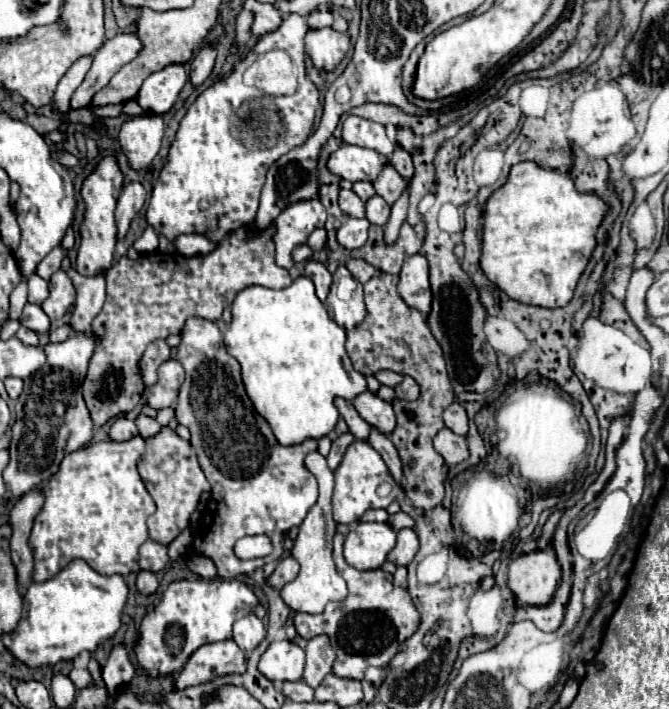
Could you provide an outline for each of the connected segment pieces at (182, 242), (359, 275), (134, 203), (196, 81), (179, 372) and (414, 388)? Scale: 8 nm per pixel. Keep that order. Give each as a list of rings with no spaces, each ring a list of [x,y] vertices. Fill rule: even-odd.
[[[183,234],[183,236],[177,236],[173,240],[175,248],[179,254],[183,256],[197,256],[197,254],[207,254],[215,248],[213,242],[209,242],[205,236],[201,234]]]
[[[351,258],[351,260],[347,260],[347,270],[355,276],[355,280],[359,280],[361,284],[365,284],[377,270],[371,266],[371,264],[367,264],[365,260],[361,260],[361,258]]]
[[[131,182],[129,186],[123,188],[123,192],[117,200],[117,210],[115,210],[117,240],[125,238],[125,232],[129,230],[131,218],[137,214],[137,210],[143,208],[143,202],[145,202],[145,188],[139,182]]]
[[[211,46],[201,48],[195,54],[193,62],[191,62],[191,72],[189,72],[191,84],[193,86],[201,86],[209,78],[211,70],[213,70],[213,64],[215,64],[215,50]]]
[[[167,360],[159,368],[159,380],[155,386],[151,386],[151,394],[147,398],[147,404],[155,410],[163,410],[169,406],[175,406],[179,388],[183,384],[183,366],[177,360]]]
[[[405,376],[403,384],[399,384],[395,388],[395,394],[399,400],[417,400],[419,398],[419,384],[411,376]]]

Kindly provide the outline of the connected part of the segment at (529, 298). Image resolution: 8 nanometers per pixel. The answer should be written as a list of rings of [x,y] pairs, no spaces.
[[[531,160],[519,162],[511,168],[507,182],[487,200],[481,236],[481,268],[495,286],[499,286],[507,296],[521,304],[543,308],[567,306],[575,294],[581,274],[593,256],[597,246],[595,234],[607,214],[609,206],[605,200],[595,192],[581,192],[569,174],[555,172],[553,168],[543,168]]]

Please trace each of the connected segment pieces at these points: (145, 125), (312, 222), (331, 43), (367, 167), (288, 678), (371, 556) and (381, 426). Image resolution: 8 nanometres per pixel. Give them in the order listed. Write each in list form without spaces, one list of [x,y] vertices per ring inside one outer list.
[[[153,114],[135,116],[121,126],[119,132],[121,150],[127,156],[127,162],[133,170],[143,170],[151,166],[153,158],[161,148],[163,128],[165,126],[161,116]]]
[[[319,198],[303,200],[293,206],[287,206],[277,218],[277,236],[275,236],[275,246],[277,246],[277,256],[275,262],[281,268],[291,268],[293,262],[293,250],[301,244],[307,242],[309,234],[315,228],[323,228],[325,224],[325,208]]]
[[[333,28],[309,30],[305,36],[305,54],[321,72],[333,72],[349,52],[349,46],[349,34],[337,32]]]
[[[341,144],[341,148],[333,152],[327,160],[327,168],[349,182],[375,182],[379,178],[379,172],[387,164],[389,160],[385,156],[379,156],[379,152],[371,152],[369,148],[359,148],[351,144]]]
[[[273,642],[267,652],[259,660],[259,670],[269,680],[279,682],[295,682],[303,676],[303,664],[305,664],[305,652],[289,642]]]
[[[377,522],[351,524],[349,534],[345,536],[343,554],[345,554],[345,560],[357,570],[377,570],[387,560],[387,554],[389,554],[389,550],[393,550],[395,540],[397,540],[397,532],[387,522],[385,524],[377,524]]]
[[[363,392],[353,400],[353,406],[357,408],[359,416],[363,416],[363,420],[367,420],[367,424],[377,428],[385,436],[389,436],[395,430],[393,406],[385,400],[381,400],[379,396],[375,396],[371,392]]]

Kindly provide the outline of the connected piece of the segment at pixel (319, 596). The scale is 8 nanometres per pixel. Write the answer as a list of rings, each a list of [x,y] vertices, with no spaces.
[[[319,452],[307,454],[305,466],[319,482],[319,502],[309,510],[307,518],[299,526],[299,534],[297,534],[297,540],[291,548],[291,554],[301,564],[301,570],[299,570],[299,576],[293,582],[289,582],[281,588],[281,598],[295,612],[321,614],[325,610],[327,602],[345,600],[347,584],[339,576],[339,572],[335,568],[335,560],[333,560],[333,536],[335,536],[337,524],[335,524],[333,512],[331,512],[331,496],[333,496],[333,488],[335,488],[335,476],[329,470],[327,460]]]

